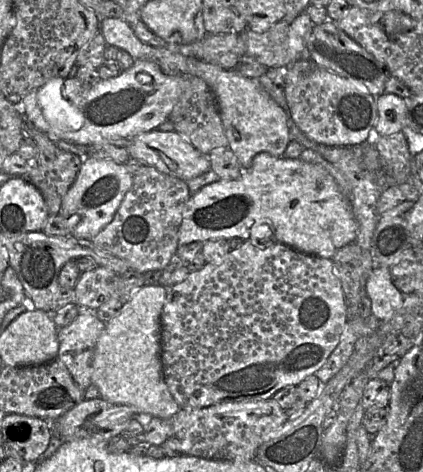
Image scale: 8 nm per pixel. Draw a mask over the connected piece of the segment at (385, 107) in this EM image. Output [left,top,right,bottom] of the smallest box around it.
[374,93,406,136]

